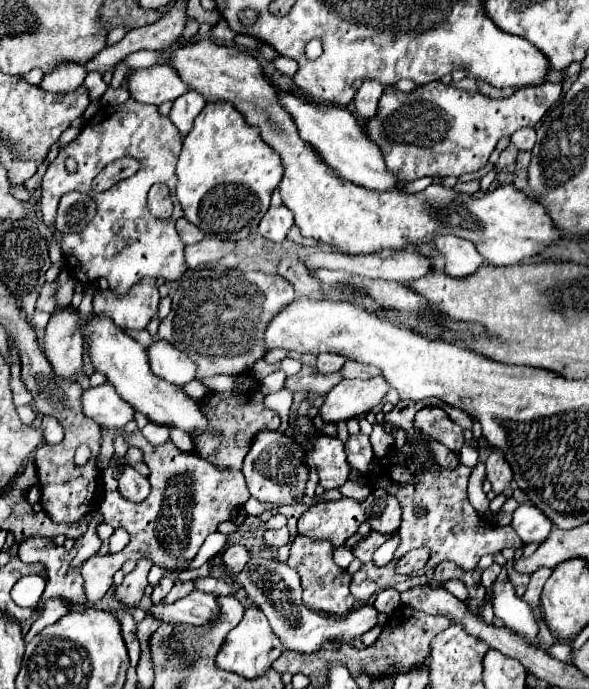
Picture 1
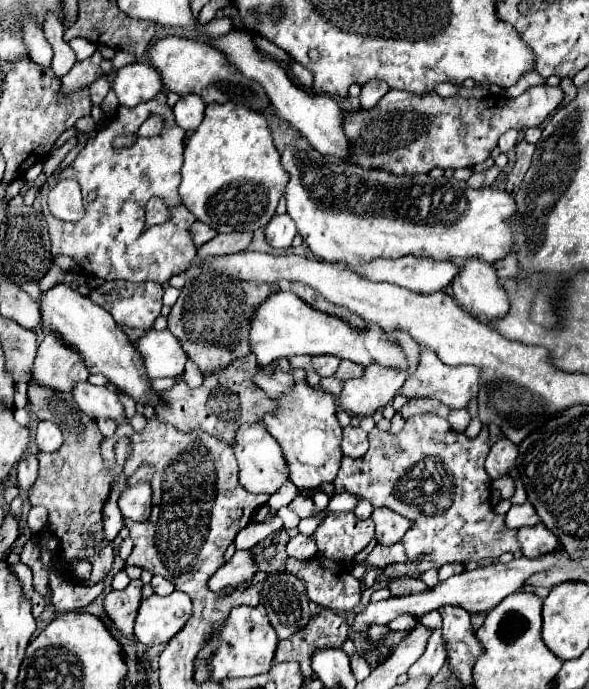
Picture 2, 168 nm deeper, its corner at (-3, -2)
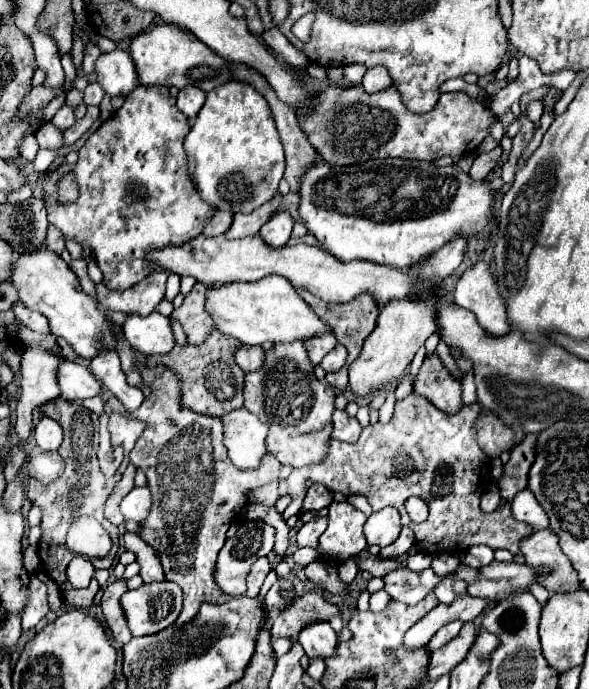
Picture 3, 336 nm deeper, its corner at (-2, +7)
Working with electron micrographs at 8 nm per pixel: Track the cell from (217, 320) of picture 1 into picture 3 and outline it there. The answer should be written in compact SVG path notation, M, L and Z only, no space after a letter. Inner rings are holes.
M196 282L194 288L186 294L184 302L180 308L174 308L172 318L176 318L186 336L188 344L202 344L208 336L208 332L214 330L212 318L208 318L208 312L204 310L204 300L206 300L206 284Z

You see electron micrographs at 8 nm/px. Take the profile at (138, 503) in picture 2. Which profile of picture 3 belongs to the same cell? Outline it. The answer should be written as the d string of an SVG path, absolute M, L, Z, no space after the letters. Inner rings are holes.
M144 486L128 492L120 504L120 510L124 514L124 520L134 520L142 524L150 514L150 506L152 506L152 496L150 490Z

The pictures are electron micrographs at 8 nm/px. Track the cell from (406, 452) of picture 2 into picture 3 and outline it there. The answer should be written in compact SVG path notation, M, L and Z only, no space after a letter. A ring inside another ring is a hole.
M412 392L406 398L396 402L394 416L388 424L370 424L368 428L362 430L360 440L356 444L338 442L332 438L328 442L328 456L320 464L308 468L310 480L326 486L330 492L342 492L346 496L362 494L368 498L374 512L387 506L398 508L398 512L402 514L402 526L410 526L416 532L416 548L430 556L456 552L458 544L462 548L464 542L466 542L466 548L472 544L486 544L492 550L504 548L504 550L510 550L512 554L520 554L520 542L528 538L534 532L534 528L530 524L514 520L508 502L492 514L484 514L480 510L480 496L484 486L490 480L490 458L476 444L476 428L472 428L480 410L482 410L480 404L474 402L470 406L464 404L456 414L444 414L434 404L430 404L424 396ZM410 496L420 496L428 504L430 516L426 522L416 524L408 518L404 510L404 502Z

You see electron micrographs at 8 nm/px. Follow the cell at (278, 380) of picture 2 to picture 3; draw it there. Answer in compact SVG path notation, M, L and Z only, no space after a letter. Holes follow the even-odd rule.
M238 346L234 352L234 362L244 370L244 372L252 372L256 368L260 368L260 364L264 362L264 350L260 346Z

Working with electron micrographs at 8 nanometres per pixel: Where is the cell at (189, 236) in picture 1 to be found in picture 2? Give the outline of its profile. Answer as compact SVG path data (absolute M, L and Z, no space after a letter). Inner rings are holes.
M195 221L191 225L191 237L193 237L193 243L199 247L203 243L207 243L209 239L213 239L217 235L217 231L213 231L209 225L203 225L201 221Z

